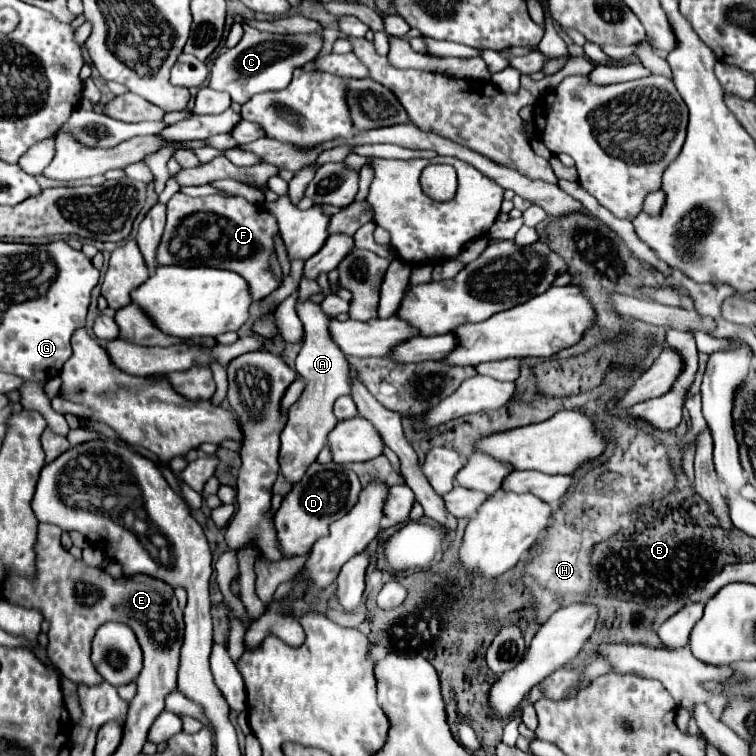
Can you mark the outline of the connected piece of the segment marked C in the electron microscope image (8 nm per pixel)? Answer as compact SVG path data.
M250 25L244 27L244 37L232 49L226 49L212 61L210 87L224 91L232 97L234 103L246 103L252 95L260 91L278 91L292 81L292 71L314 61L322 49L320 35L274 35L262 33Z

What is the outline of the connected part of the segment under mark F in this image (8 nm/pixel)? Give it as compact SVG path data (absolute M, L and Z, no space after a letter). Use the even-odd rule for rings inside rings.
M174 193L168 201L168 223L164 229L164 235L160 239L158 251L156 251L156 263L158 265L180 265L180 267L216 267L216 269L228 269L238 275L242 275L250 287L252 299L258 301L266 295L270 295L280 281L274 279L268 267L268 257L274 251L272 235L278 231L276 219L260 205L254 205L246 201L244 197L236 195L210 195L210 197L186 197L182 193Z

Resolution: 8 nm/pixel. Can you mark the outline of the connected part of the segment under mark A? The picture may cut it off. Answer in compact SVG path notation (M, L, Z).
M312 301L296 305L296 311L306 331L304 345L296 357L296 371L300 377L304 377L306 389L302 397L290 407L288 423L280 435L280 441L282 441L280 469L284 479L290 485L298 483L298 479L302 479L302 475L308 471L310 463L316 461L318 453L326 445L326 435L338 423L336 417L332 415L334 401L342 395L350 395L350 367L348 367L348 361L344 359L344 353L330 339L330 333L328 333L330 317L320 309L320 305Z

